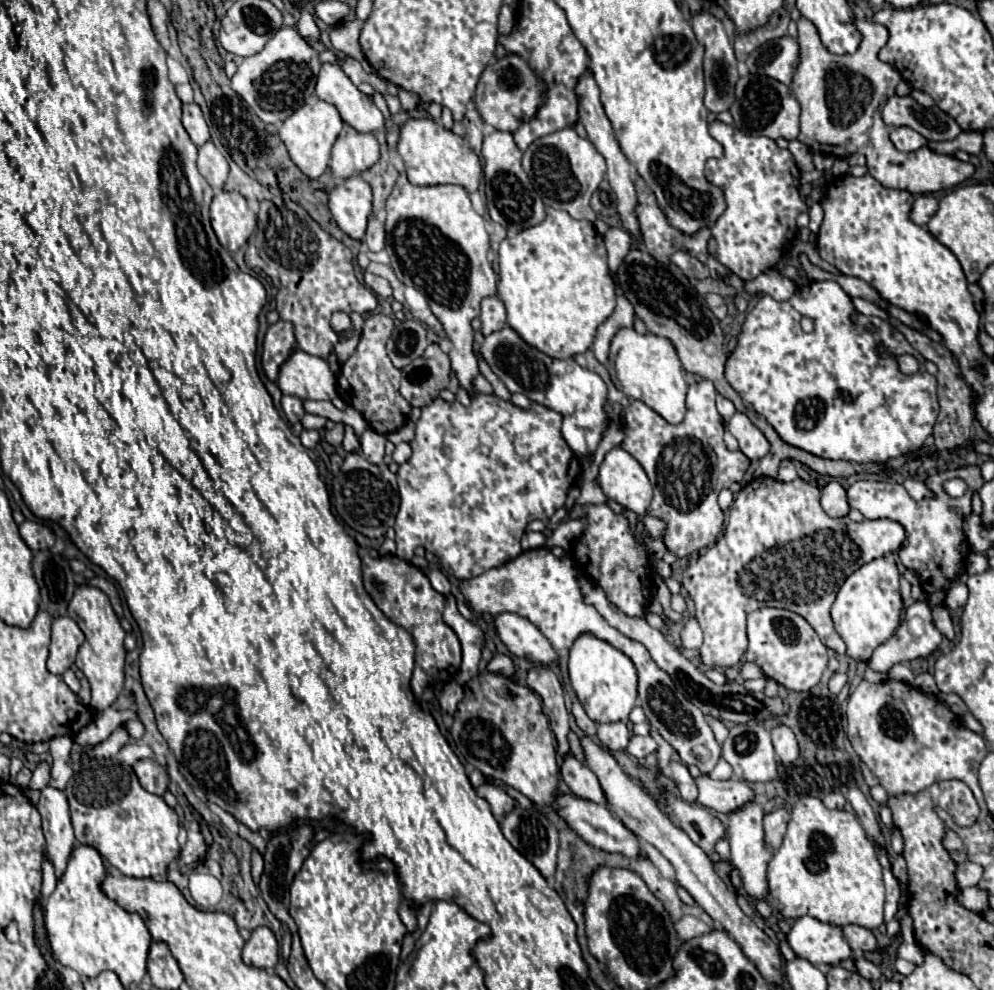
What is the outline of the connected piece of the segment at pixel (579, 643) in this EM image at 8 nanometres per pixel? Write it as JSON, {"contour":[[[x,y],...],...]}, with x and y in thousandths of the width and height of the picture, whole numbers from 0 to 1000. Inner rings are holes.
{"contour":[[[590,638],[584,640],[573,655],[571,679],[573,679],[575,695],[596,727],[632,729],[632,721],[640,709],[640,675],[630,661],[626,661],[616,651],[600,644],[598,640]]]}

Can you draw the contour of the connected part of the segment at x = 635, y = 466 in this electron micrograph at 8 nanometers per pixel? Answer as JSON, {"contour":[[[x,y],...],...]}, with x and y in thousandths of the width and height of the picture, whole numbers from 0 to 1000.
{"contour":[[[616,453],[602,473],[602,487],[614,505],[624,507],[642,521],[650,519],[656,505],[656,491],[648,473],[632,457]]]}

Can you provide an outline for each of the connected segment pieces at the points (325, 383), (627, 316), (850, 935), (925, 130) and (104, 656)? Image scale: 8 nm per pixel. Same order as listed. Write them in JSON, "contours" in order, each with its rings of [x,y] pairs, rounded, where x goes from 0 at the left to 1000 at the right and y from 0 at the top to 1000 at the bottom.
{"contours":[[[[296,352],[294,358],[284,366],[278,384],[284,398],[300,400],[306,404],[336,404],[338,402],[338,380],[330,366]]],[[[620,295],[620,311],[618,311],[616,319],[602,331],[600,343],[596,347],[596,356],[604,368],[612,366],[612,349],[614,349],[614,343],[618,341],[618,337],[624,331],[636,331],[638,321],[640,321],[638,311],[632,305],[632,301],[628,299],[628,295]]],[[[863,933],[847,935],[847,943],[849,943],[849,949],[855,954],[855,958],[859,962],[881,960],[881,956],[883,956],[883,949],[881,949],[879,941],[875,941],[873,937],[867,937]]],[[[915,95],[897,97],[887,109],[887,121],[895,129],[913,127],[928,135],[932,141],[960,141],[968,129],[960,119],[952,117],[944,107],[930,109]]],[[[89,590],[76,592],[76,598],[68,610],[68,622],[82,634],[82,638],[87,642],[85,651],[78,657],[76,673],[91,687],[91,693],[93,693],[91,713],[105,717],[105,715],[113,713],[113,709],[119,705],[119,701],[125,695],[125,663],[127,663],[125,642],[127,642],[127,638],[123,636],[109,602],[101,594],[95,594]]]]}

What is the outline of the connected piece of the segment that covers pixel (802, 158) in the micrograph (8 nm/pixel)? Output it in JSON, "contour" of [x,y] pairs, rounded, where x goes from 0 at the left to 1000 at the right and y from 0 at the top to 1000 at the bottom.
{"contour":[[[795,141],[795,143],[793,143],[793,152],[799,156],[799,160],[801,160],[801,164],[803,164],[805,170],[813,170],[813,172],[819,170],[819,166],[817,166],[817,156],[815,156],[815,152],[813,152],[807,143]]]}

